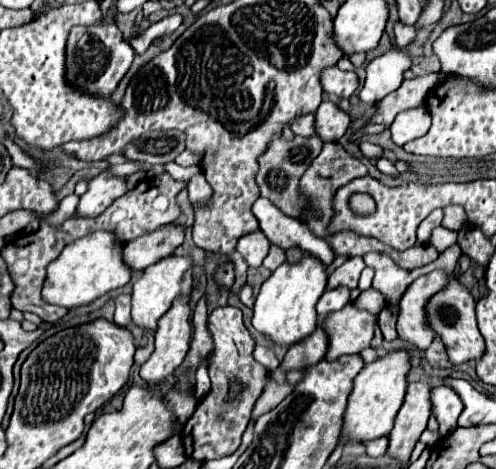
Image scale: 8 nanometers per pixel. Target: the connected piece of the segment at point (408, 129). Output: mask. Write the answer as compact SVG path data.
M416 107L410 111L402 111L400 115L396 115L390 131L392 131L392 141L396 145L404 145L416 137L422 137L424 131L428 131L430 127L430 115L426 111L426 107Z

